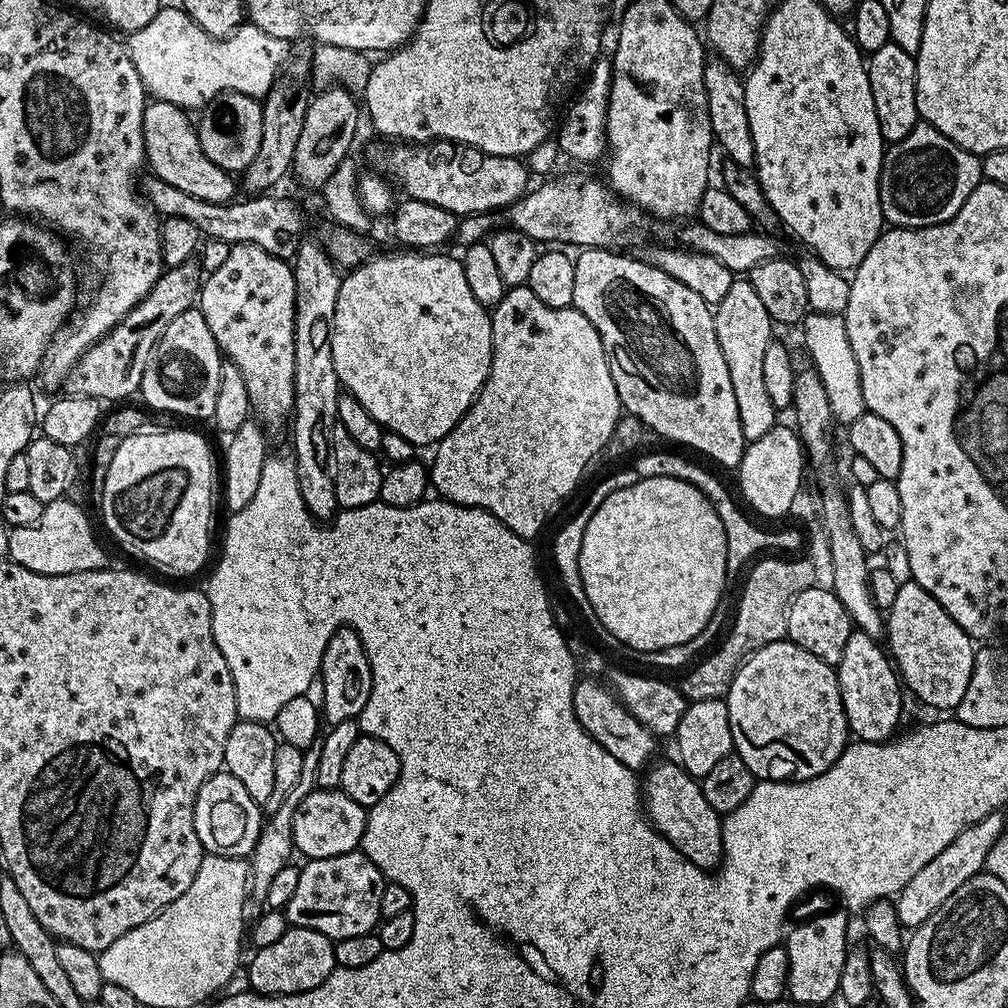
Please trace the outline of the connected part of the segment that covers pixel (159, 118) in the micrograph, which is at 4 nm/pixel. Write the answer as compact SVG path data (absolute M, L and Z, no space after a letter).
M155 100L147 103L143 114L143 142L147 167L157 178L211 204L229 203L234 197L233 175L215 166L202 150L193 121L183 109Z

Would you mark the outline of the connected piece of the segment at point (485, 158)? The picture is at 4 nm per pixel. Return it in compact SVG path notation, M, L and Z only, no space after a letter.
M384 138L368 148L371 171L404 191L405 197L442 206L457 218L495 213L495 208L511 209L529 191L530 173L523 159L495 156L454 140L431 142L389 142Z

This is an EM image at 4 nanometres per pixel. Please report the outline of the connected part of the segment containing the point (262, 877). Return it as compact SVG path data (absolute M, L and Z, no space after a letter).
M316 746L304 749L302 774L298 777L297 784L291 788L290 794L286 794L286 802L282 802L278 806L278 810L271 813L263 821L260 837L248 860L248 899L246 904L249 909L256 908L255 910L260 910L265 907L268 891L270 890L270 882L278 875L278 870L282 870L293 859L292 856L294 856L296 846L294 834L292 833L294 830L294 810L298 810L300 803L311 792L317 791L316 775L318 774L319 753L320 749Z

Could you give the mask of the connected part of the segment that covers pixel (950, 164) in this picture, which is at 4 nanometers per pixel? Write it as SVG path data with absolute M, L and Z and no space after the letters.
M917 122L914 130L897 144L888 144L880 171L880 201L882 214L889 225L898 228L925 228L946 222L962 210L962 202L982 183L982 160L975 152L958 146L934 126Z

